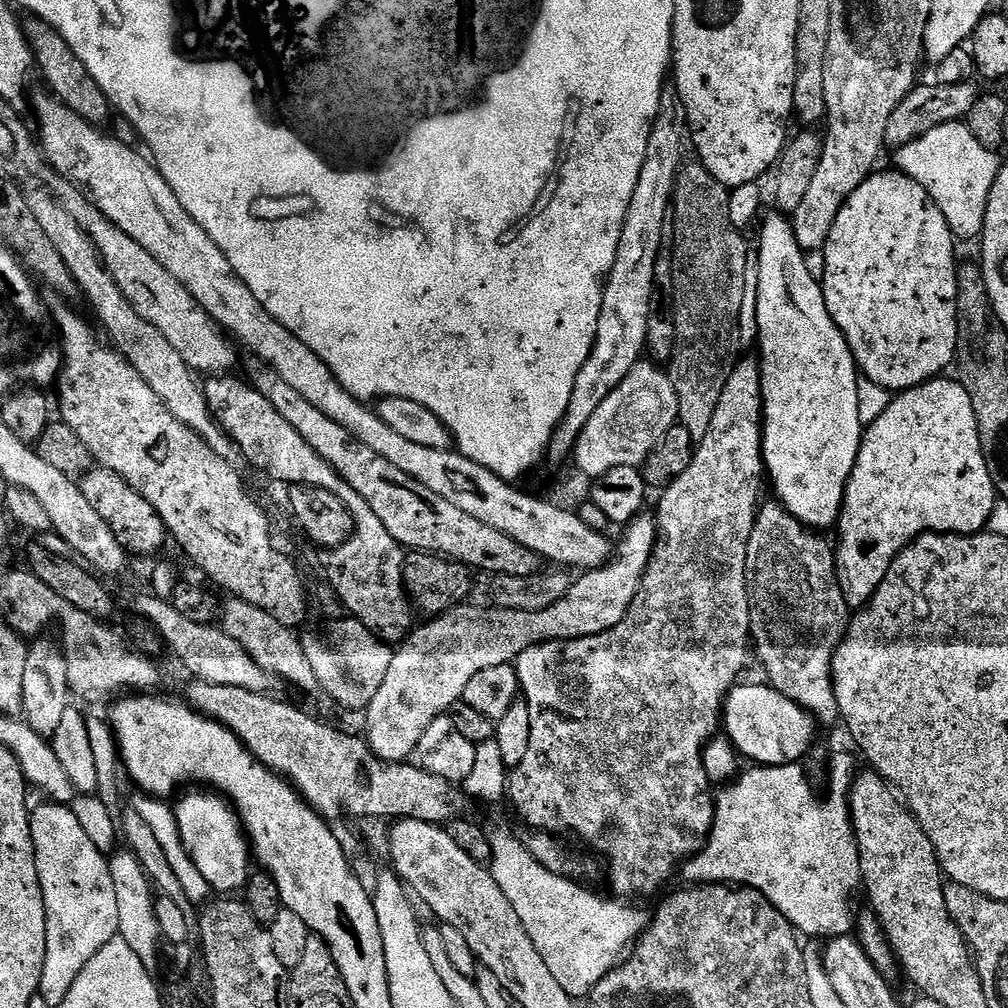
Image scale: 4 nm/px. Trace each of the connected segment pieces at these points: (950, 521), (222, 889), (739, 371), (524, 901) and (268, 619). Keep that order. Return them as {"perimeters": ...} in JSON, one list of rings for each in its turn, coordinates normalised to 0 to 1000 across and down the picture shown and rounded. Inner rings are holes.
{"perimeters":[[[[937,376],[920,377],[918,381],[913,381],[909,385],[898,385],[896,389],[886,392],[875,413],[866,422],[856,426],[853,434],[851,454],[847,458],[847,466],[843,470],[841,481],[837,487],[837,501],[833,504],[833,514],[831,517],[831,525],[833,524],[833,544],[831,540],[831,543],[828,545],[831,577],[835,581],[835,589],[839,593],[842,604],[852,605],[860,599],[864,591],[871,585],[875,573],[879,573],[879,569],[890,552],[910,532],[915,532],[918,528],[967,532],[979,525],[982,510],[990,503],[990,489],[986,478],[982,474],[982,466],[978,462],[978,454],[974,450],[972,432],[970,431],[970,419],[966,411],[966,403],[962,399],[962,391],[958,391],[958,387],[952,382],[951,376]]],[[[198,784],[191,786],[194,786],[191,790],[183,790],[173,798],[177,827],[181,827],[181,839],[185,839],[188,851],[192,851],[192,859],[196,859],[200,871],[204,871],[211,886],[237,886],[248,870],[248,838],[238,812],[228,805],[227,799],[221,793],[213,789],[201,790],[198,787],[201,785]]],[[[739,355],[731,356],[730,366],[726,368],[724,375],[720,379],[720,387],[716,387],[716,395],[712,395],[712,407],[708,407],[708,419],[704,419],[704,427],[700,427],[700,435],[696,435],[692,438],[692,443],[688,447],[685,462],[681,462],[681,466],[665,483],[658,485],[656,492],[659,493],[655,496],[655,505],[653,505],[652,508],[649,508],[649,515],[651,518],[651,541],[647,544],[647,553],[643,559],[643,564],[639,567],[639,576],[635,579],[633,589],[629,593],[629,597],[625,601],[621,613],[617,613],[617,617],[613,617],[613,621],[609,621],[597,629],[589,629],[588,631],[573,633],[572,635],[547,635],[544,639],[527,639],[527,641],[510,656],[510,662],[514,669],[514,673],[516,674],[516,685],[519,693],[523,694],[525,703],[534,707],[531,707],[528,712],[526,744],[522,744],[522,752],[518,752],[518,756],[514,756],[514,760],[507,763],[504,767],[504,780],[502,783],[503,793],[505,795],[508,793],[508,798],[512,801],[513,808],[525,817],[525,822],[533,825],[543,825],[545,827],[568,825],[569,828],[576,829],[577,832],[584,833],[587,837],[595,837],[599,833],[599,841],[603,844],[604,851],[607,852],[607,881],[612,885],[608,886],[615,891],[649,888],[650,885],[670,867],[670,865],[672,868],[676,858],[686,853],[691,845],[695,845],[698,842],[698,837],[702,833],[703,827],[706,826],[706,816],[710,811],[710,796],[707,787],[702,787],[704,775],[700,768],[700,764],[697,762],[697,748],[698,742],[701,741],[703,735],[715,725],[718,696],[721,694],[723,687],[731,682],[732,676],[735,674],[735,672],[733,673],[734,666],[737,665],[738,658],[742,655],[742,647],[744,651],[746,618],[744,617],[744,593],[742,592],[742,582],[740,581],[740,542],[744,542],[744,526],[748,522],[750,509],[756,499],[756,493],[754,493],[754,479],[759,479],[760,476],[758,451],[756,450],[756,435],[758,434],[758,396],[756,395],[756,383],[754,382],[754,362],[749,356],[738,356]],[[535,704],[544,704],[544,709],[536,709]]],[[[489,824],[487,831],[486,864],[494,879],[498,879],[498,887],[502,887],[510,903],[514,903],[514,911],[518,911],[518,919],[522,919],[522,927],[526,927],[534,946],[538,946],[542,958],[546,958],[563,988],[582,989],[588,978],[601,970],[601,966],[616,955],[620,945],[635,932],[644,910],[626,901],[623,898],[626,896],[616,896],[611,891],[598,893],[582,885],[579,882],[582,880],[572,874],[542,863],[538,855],[526,847],[523,838],[506,826]]],[[[226,593],[223,596],[223,599],[222,596],[220,599],[221,627],[228,633],[232,633],[233,637],[238,638],[260,665],[266,667],[271,673],[279,671],[284,678],[291,679],[292,682],[299,683],[302,687],[314,686],[317,683],[315,673],[302,648],[299,632],[294,632],[295,628],[291,624],[276,617],[272,609],[248,597],[233,593]]]]}

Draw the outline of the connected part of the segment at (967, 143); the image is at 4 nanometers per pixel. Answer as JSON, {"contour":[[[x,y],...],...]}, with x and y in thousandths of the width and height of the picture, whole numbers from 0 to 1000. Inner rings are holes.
{"contour":[[[959,122],[931,125],[923,129],[923,133],[888,148],[887,155],[888,166],[907,177],[907,181],[927,196],[949,239],[967,239],[975,231],[982,188],[990,177],[994,159],[989,152],[978,149],[966,133],[962,133]]]}

